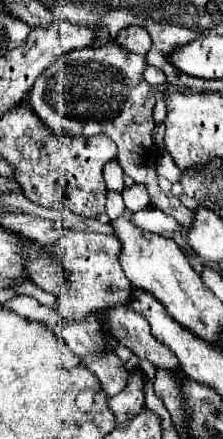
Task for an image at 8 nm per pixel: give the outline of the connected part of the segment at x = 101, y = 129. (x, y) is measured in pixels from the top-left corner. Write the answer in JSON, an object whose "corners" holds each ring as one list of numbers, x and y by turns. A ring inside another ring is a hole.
{"corners":[[114,40,102,46,86,46,78,48,76,52,66,52,56,60,56,64,50,64,38,78,36,84,26,92,24,104,32,108,32,112,52,130,54,136,96,136,96,134,106,134,112,138,118,146,118,162,136,184,144,184,150,194,152,206,160,208,164,214,172,216,180,226,188,228,192,224,192,210,188,210,180,198,174,194,164,194,158,186,158,174,156,174,156,160,160,156,160,150,156,148,152,136,156,122,152,118,152,108,156,104,154,98,154,88,144,80,144,68,148,66,146,56,136,56,134,52,124,52]]}

